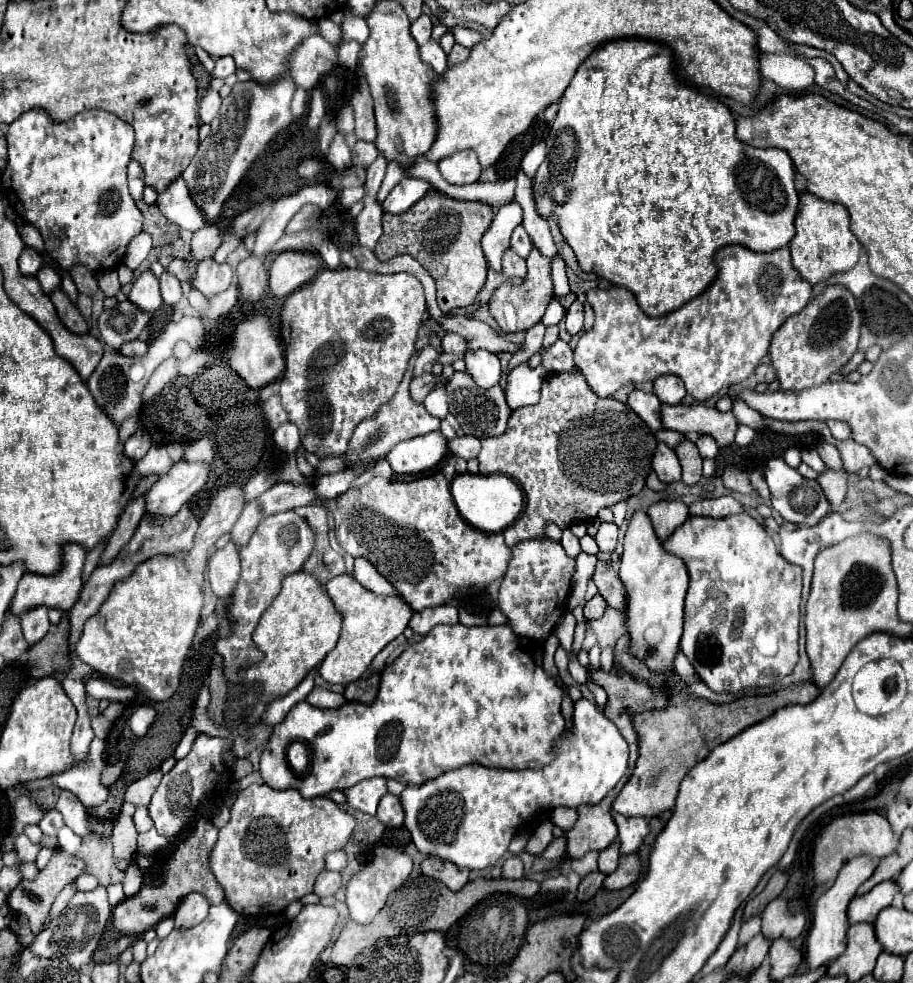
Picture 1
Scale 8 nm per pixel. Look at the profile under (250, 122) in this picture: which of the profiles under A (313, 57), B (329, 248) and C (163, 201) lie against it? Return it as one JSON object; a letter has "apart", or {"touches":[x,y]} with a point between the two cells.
{"A":{"touches":[293,81]},"B":"apart","C":{"touches":[193,199]}}

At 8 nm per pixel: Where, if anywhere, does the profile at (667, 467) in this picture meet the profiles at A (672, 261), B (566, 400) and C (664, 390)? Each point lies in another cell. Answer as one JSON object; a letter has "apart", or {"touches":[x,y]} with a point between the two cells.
{"A":"apart","B":{"touches":[653,456]},"C":"apart"}

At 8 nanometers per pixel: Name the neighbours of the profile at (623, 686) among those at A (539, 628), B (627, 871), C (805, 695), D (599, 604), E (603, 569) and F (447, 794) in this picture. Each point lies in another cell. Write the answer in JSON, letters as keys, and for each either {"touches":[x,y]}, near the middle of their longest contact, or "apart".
{"A":"apart","B":"apart","C":{"touches":[635,730]},"D":"apart","E":"apart","F":{"touches":[621,735]}}

